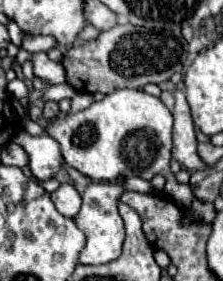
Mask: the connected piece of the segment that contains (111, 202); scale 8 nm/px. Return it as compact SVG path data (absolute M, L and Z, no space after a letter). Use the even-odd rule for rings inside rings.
M130 176L122 184L116 182L92 182L84 196L82 196L82 208L74 216L76 226L86 234L86 246L80 252L80 262L82 264L106 264L112 262L120 256L122 252L122 242L124 242L124 222L122 216L118 214L118 198L122 192L134 190L134 192L150 192L152 186L148 180L140 180L138 176Z

